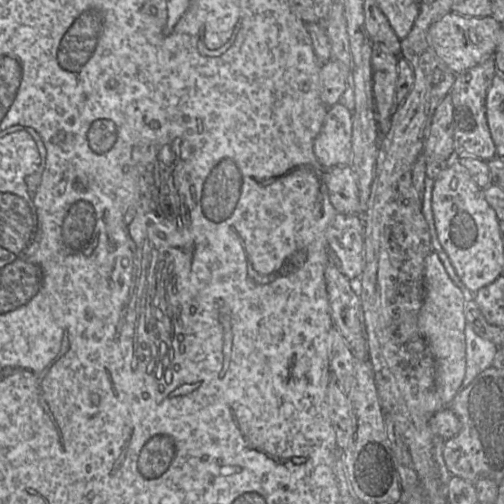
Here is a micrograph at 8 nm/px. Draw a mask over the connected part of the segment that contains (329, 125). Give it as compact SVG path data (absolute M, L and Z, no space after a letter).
M341 104L328 108L322 129L314 142L314 153L324 168L350 166L352 112Z

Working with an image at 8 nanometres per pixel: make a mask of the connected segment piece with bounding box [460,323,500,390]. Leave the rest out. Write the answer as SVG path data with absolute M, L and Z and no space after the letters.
M468 323L465 326L465 340L466 373L460 390L467 387L479 373L496 365L499 359L500 347L481 338Z

